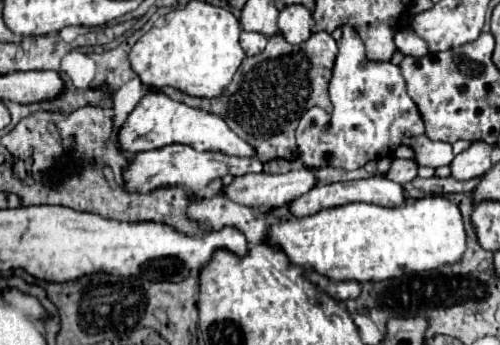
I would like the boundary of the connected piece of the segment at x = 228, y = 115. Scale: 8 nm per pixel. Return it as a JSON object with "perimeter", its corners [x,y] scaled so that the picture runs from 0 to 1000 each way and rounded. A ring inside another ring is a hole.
{"perimeter":[[[650,90],[626,96],[614,119],[598,130],[574,125],[562,101],[546,101],[538,107],[534,136],[518,159],[486,171],[466,235],[430,287],[382,281],[346,252],[298,252],[298,264],[322,264],[358,299],[438,333],[486,409],[510,426],[510,455],[522,472],[534,472],[554,455],[586,467],[594,461],[590,374],[602,333],[622,310],[642,310],[650,322],[666,316],[654,275],[654,246],[662,235],[670,165],[674,125]]]}

